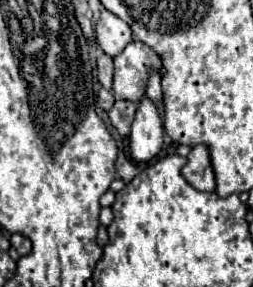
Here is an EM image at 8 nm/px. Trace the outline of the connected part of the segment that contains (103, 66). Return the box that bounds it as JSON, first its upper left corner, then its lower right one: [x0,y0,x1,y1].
[97,55,113,89]

